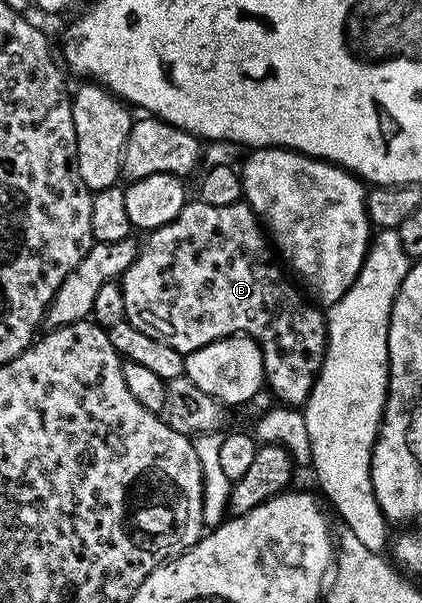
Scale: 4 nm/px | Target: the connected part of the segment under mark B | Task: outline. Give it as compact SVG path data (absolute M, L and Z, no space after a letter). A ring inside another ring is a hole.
M187 202L172 222L152 229L146 236L149 237L145 244L143 240L135 262L119 278L123 303L127 306L125 318L129 324L151 338L159 338L159 342L182 354L228 336L249 336L261 347L267 388L281 399L278 401L282 405L304 405L325 357L327 316L316 303L301 300L298 285L275 259L267 233L252 208L244 202L225 206Z

